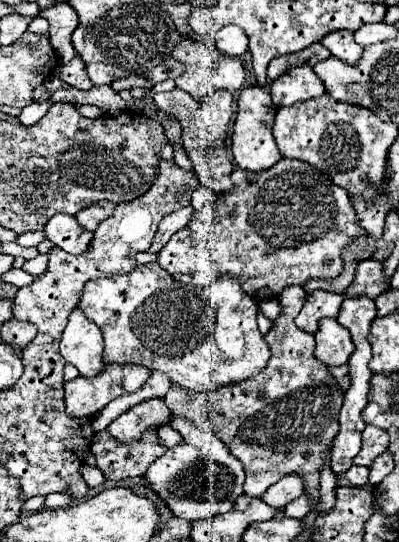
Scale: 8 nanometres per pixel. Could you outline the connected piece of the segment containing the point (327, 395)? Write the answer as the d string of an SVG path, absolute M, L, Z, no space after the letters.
M302 286L284 288L278 300L282 314L264 336L272 352L264 370L252 376L252 380L226 384L212 392L190 392L172 385L164 400L173 415L193 420L196 426L205 425L206 431L214 432L240 458L246 472L244 494L262 496L268 486L286 474L296 472L304 476L304 494L284 508L286 516L304 518L318 500L318 468L322 464L322 452L326 452L338 432L338 412L344 392L330 376L328 366L320 364L312 354L314 336L294 324L306 300Z

